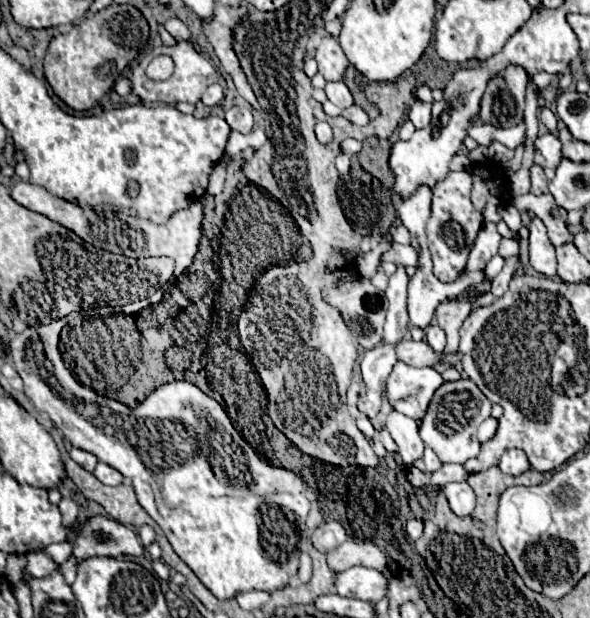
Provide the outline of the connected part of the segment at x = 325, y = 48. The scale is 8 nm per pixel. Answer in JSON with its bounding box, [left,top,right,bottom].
[316,35,348,81]

